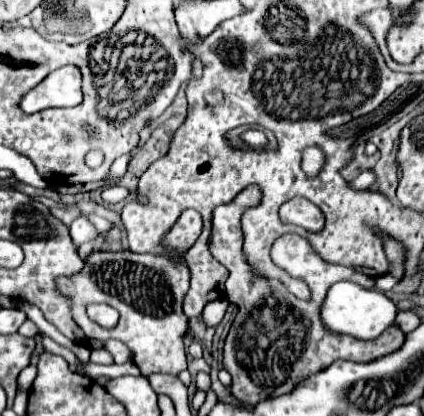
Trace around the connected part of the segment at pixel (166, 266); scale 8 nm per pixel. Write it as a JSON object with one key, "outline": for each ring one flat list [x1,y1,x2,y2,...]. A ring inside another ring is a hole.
{"outline":[[96,252,86,258,86,266,74,278,58,278,58,288,72,300,72,312,76,324,88,338,120,340,132,350,134,364,142,370,142,376,154,372,178,376,186,370,184,334,188,332,188,318,182,312,182,302,188,292,190,272,184,264,174,264,164,256,122,252],[90,302,106,302,120,312,120,320,114,328,102,328,86,318,86,306]]}

